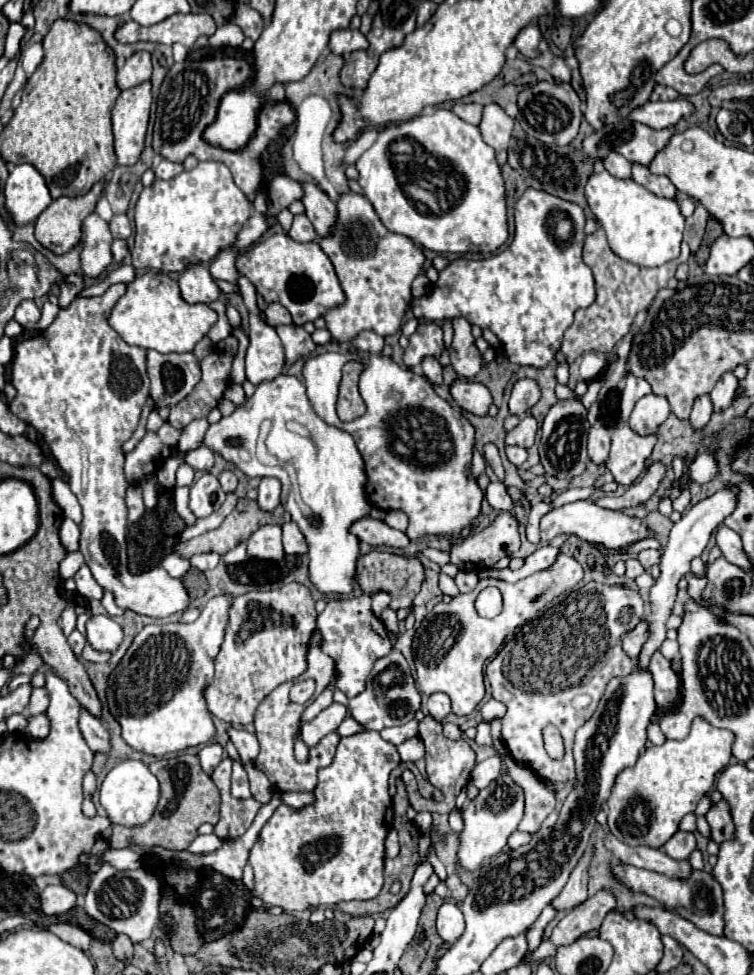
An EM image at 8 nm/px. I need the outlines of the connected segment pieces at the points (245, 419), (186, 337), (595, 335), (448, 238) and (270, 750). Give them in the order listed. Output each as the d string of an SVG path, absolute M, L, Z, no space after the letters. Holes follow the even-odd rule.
M278 375L272 381L264 381L256 387L254 395L240 405L232 415L222 417L218 423L210 425L206 431L206 437L202 439L202 445L212 449L214 453L222 455L228 463L232 463L236 469L240 469L248 477L276 477L282 483L280 501L284 509L292 515L292 521L300 527L302 535L308 543L308 575L312 585L322 595L350 595L356 587L356 565L360 557L360 541L356 535L350 533L350 525L366 515L370 515L370 501L366 499L364 487L366 487L366 471L364 471L364 459L352 439L350 433L332 427L324 423L312 409L304 383L294 375ZM262 421L272 421L272 429L266 437L266 453L274 461L262 461L256 455L256 441L258 441L258 429Z
M144 273L138 275L132 283L128 283L128 291L118 299L116 307L112 309L110 315L110 327L128 343L128 345L138 345L142 349L156 349L158 353L182 353L182 351L192 351L194 345L208 333L208 329L216 323L216 317L212 317L210 307L202 307L200 303L190 305L182 299L178 283L164 275L164 273Z
M602 227L586 237L582 259L594 273L598 297L590 307L578 309L574 323L566 329L560 351L564 353L568 363L574 363L582 353L588 353L588 351L598 351L598 353L612 351L616 341L620 341L630 331L630 325L632 325L636 313L646 309L654 301L656 293L662 287L666 287L670 277L674 277L676 267L680 263L678 259L674 259L656 269L644 269L634 263L628 263L610 249Z
M436 109L434 113L426 113L426 115L418 115L410 121L404 121L404 123L396 123L396 125L390 125L386 127L376 143L366 149L362 153L362 157L358 159L356 163L356 169L360 173L358 177L358 183L362 187L362 193L364 197L372 203L374 211L378 213L378 217L382 219L384 227L392 233L400 233L400 235L406 235L408 239L412 239L416 245L424 247L424 249L430 249L434 253L492 253L496 251L500 245L506 243L508 239L508 223L506 223L506 197L504 197L504 179L502 179L502 171L496 163L496 155L494 155L494 149L484 143L482 135L480 135L480 129L476 125L470 125L466 121L462 121L458 115L454 115L452 111L448 109Z
M286 681L278 685L258 707L254 727L256 727L256 737L260 741L260 753L254 761L254 765L268 777L274 789L280 791L298 791L298 793L310 793L314 791L318 783L318 769L328 767L334 759L334 751L340 743L341 737L332 732L325 736L315 747L309 750L308 759L304 763L294 759L294 733L296 733L296 721L300 721L302 711L306 709L304 705L294 705L288 697L288 691L294 681Z

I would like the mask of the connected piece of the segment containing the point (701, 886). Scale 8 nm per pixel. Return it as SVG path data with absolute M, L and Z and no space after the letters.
M616 865L614 873L632 889L632 891L644 891L652 895L654 899L662 901L666 907L674 909L680 917L692 921L698 929L710 933L710 935L724 935L724 905L722 905L722 889L720 883L714 879L714 875L708 875L706 871L692 871L692 877L688 881L680 879L668 879L660 873L648 873L644 869L636 869L632 865Z

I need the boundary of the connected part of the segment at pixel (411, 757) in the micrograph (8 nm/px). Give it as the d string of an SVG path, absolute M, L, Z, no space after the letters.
M420 737L408 739L398 747L398 753L400 753L402 761L418 761L424 757L424 743Z

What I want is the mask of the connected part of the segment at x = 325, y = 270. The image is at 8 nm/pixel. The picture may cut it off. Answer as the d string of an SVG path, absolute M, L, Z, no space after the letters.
M274 233L256 243L250 251L238 257L236 269L246 275L266 303L284 305L296 325L322 317L328 309L344 303L344 291L338 283L336 271L316 241L298 243L286 233Z

